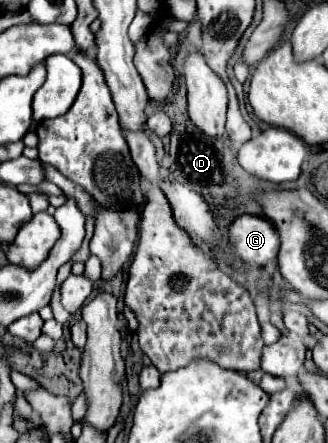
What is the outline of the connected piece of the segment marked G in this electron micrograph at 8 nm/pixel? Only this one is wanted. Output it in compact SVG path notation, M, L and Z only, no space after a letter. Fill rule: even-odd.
M241 215L229 227L229 241L241 261L263 267L277 259L281 237L275 225L261 215Z

